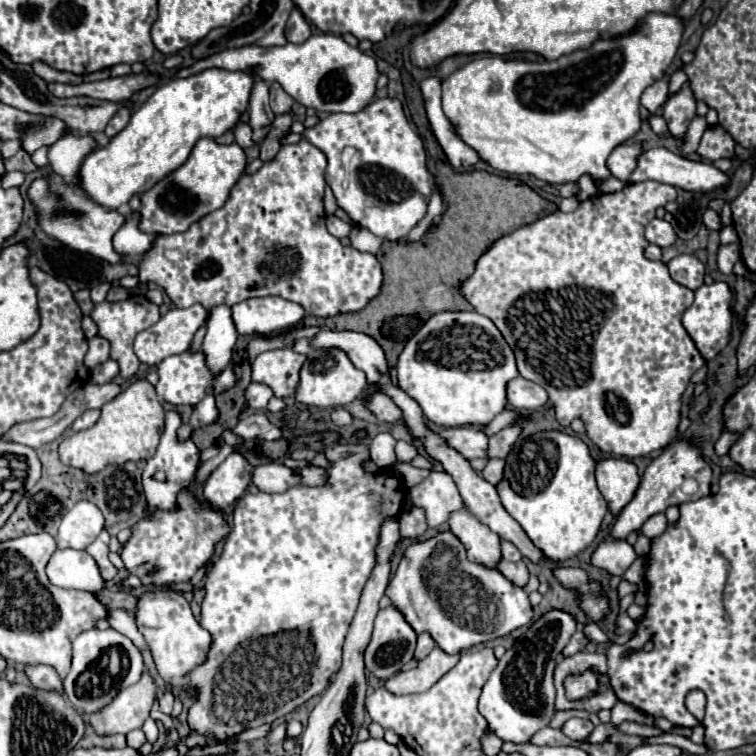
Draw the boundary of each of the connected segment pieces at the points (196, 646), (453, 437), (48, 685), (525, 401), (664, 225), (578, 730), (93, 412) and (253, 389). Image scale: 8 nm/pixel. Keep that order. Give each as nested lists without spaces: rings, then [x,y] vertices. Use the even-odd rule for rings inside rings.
[[[170,589],[144,591],[136,603],[136,625],[152,651],[158,673],[166,679],[166,683],[174,691],[182,689],[184,675],[192,671],[196,665],[204,663],[206,651],[210,647],[210,635],[194,619],[190,603],[178,591],[170,591]]]
[[[452,427],[440,431],[440,435],[444,435],[444,439],[448,439],[448,445],[458,449],[468,461],[484,459],[488,455],[488,435],[480,427]]]
[[[26,665],[24,673],[28,675],[30,683],[34,687],[40,689],[54,689],[54,691],[62,691],[62,681],[56,675],[56,671],[48,665]]]
[[[514,377],[508,383],[508,403],[516,409],[536,409],[548,401],[548,393],[534,381]]]
[[[652,219],[646,225],[646,239],[648,243],[654,243],[658,247],[670,247],[676,241],[676,233],[672,229],[672,225],[664,219]]]
[[[572,717],[562,725],[562,733],[570,739],[586,739],[592,733],[592,729],[594,725],[588,719],[578,719],[578,717]]]
[[[86,409],[74,423],[72,423],[72,429],[74,431],[82,431],[82,429],[88,429],[92,427],[100,417],[100,409]]]
[[[250,383],[246,389],[246,401],[252,411],[264,411],[272,397],[274,391],[270,387],[264,387],[262,383]]]

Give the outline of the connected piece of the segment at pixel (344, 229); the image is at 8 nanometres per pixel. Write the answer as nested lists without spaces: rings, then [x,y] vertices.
[[[330,215],[330,217],[326,219],[326,227],[328,227],[328,231],[330,231],[334,237],[338,237],[338,239],[348,237],[348,233],[350,233],[350,225],[344,223],[344,221],[340,221],[336,215]]]

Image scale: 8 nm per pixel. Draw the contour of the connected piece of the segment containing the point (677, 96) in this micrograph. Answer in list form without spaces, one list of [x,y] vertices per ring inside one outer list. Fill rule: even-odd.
[[[688,83],[668,99],[662,115],[668,123],[668,133],[674,139],[684,139],[690,121],[696,117],[696,99],[694,99]]]

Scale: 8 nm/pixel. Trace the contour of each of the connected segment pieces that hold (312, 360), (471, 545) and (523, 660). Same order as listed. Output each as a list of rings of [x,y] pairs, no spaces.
[[[338,347],[328,349],[316,349],[306,357],[306,363],[300,371],[300,387],[296,399],[306,407],[320,407],[320,409],[332,409],[342,407],[346,403],[352,403],[362,395],[368,381],[364,371],[360,371],[348,357],[346,351]]]
[[[466,507],[450,513],[450,531],[466,545],[468,559],[486,567],[496,567],[500,561],[500,537]]]
[[[554,609],[544,613],[528,631],[516,639],[514,647],[508,649],[496,669],[490,673],[482,687],[478,711],[486,719],[488,729],[502,741],[530,743],[530,739],[544,727],[550,727],[556,715],[556,689],[554,689],[554,667],[560,659],[560,651],[566,647],[570,637],[576,633],[576,619],[572,613]]]

